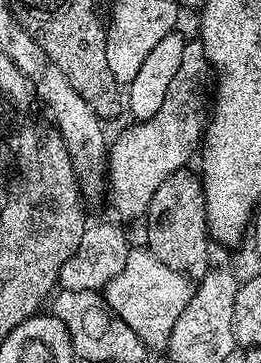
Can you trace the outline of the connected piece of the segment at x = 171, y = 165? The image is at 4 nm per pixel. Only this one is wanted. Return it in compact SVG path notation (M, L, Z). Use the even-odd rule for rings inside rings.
M198 42L184 43L181 62L173 73L173 82L169 82L169 90L165 93L165 102L161 102L161 108L148 120L140 120L132 123L132 128L127 128L116 140L112 139L107 153L107 178L106 183L111 184L111 204L118 219L135 220L146 217L147 207L161 182L177 171L178 168L186 168L192 162L191 155L196 155L200 147L203 134L209 119L209 65L203 46Z

